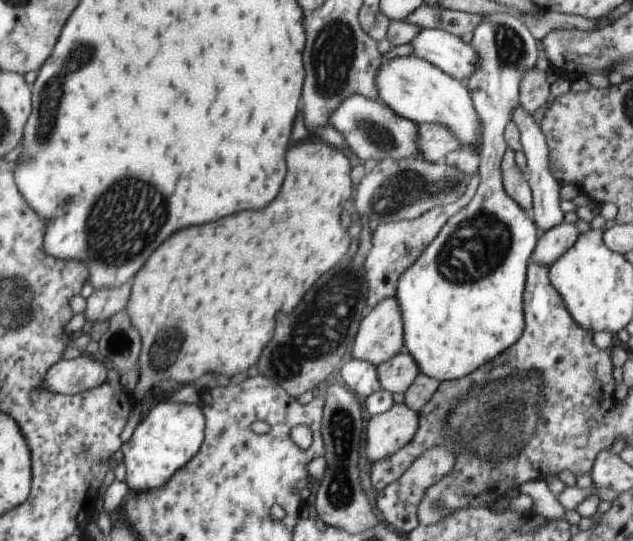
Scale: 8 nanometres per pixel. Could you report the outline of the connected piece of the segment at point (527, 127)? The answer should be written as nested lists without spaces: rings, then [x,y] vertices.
[[[518,104],[511,111],[511,120],[520,132],[521,150],[527,159],[527,168],[530,169],[530,175],[527,178],[528,185],[532,192],[532,209],[534,214],[534,223],[538,229],[547,232],[549,229],[559,226],[564,221],[564,213],[560,208],[561,186],[559,181],[552,175],[549,166],[549,147],[542,133],[541,127],[534,120],[534,116],[528,113],[522,104]]]

